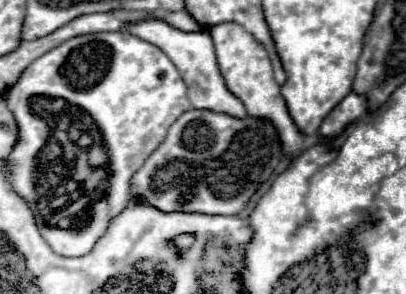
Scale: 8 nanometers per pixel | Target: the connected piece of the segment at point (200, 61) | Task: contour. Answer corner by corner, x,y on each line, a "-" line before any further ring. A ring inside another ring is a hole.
156,17
142,19
136,25
130,25
126,29
130,33
134,33
136,37
160,47
170,57
170,61
178,67
178,71
180,71
186,87
188,87
188,99
190,99
192,107
210,109
210,111
216,111
216,113
228,113
228,115
234,115
238,119
246,117
244,103
228,91
228,87
222,79
222,73
218,71
218,63
216,63
216,57
214,57
214,45
212,45
212,39
206,31
184,33
184,31
178,31
178,29
170,27
168,23
164,23
162,19
156,19

